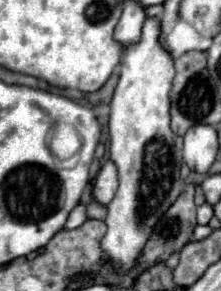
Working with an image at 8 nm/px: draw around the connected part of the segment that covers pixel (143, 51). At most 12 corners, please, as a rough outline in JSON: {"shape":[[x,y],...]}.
{"shape":[[147,16],[109,104],[119,188],[101,248],[135,264],[185,188],[175,66]]}

